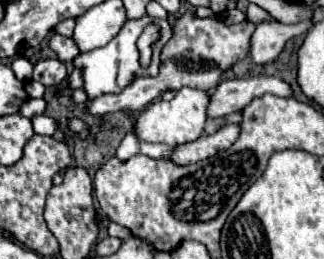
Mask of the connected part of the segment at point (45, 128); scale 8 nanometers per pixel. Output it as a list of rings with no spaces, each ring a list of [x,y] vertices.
[[[38,115],[38,117],[32,117],[32,127],[34,127],[34,133],[38,135],[54,135],[56,133],[56,121],[46,117],[46,115]]]

